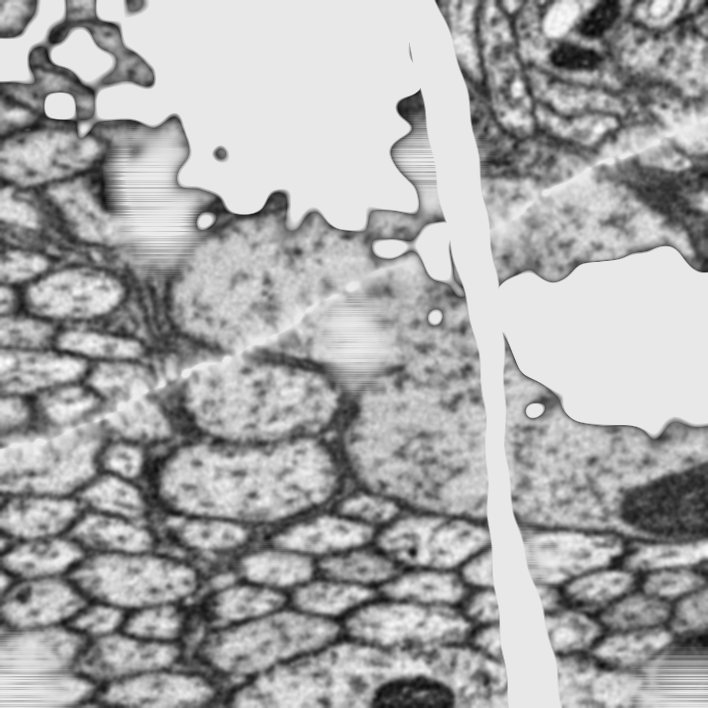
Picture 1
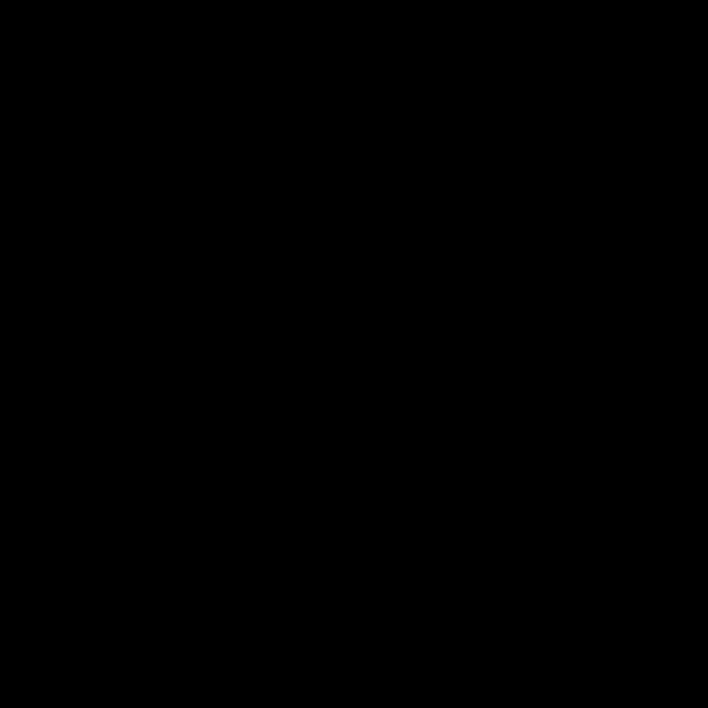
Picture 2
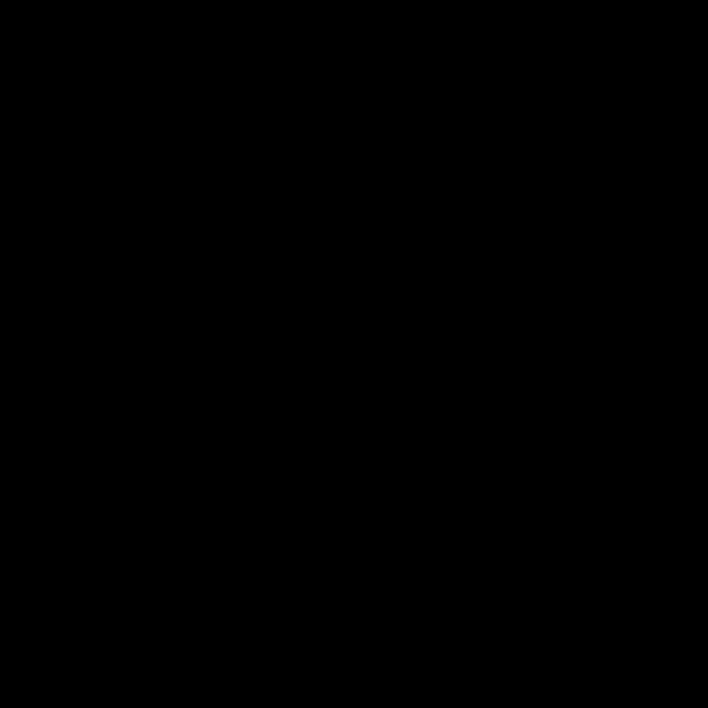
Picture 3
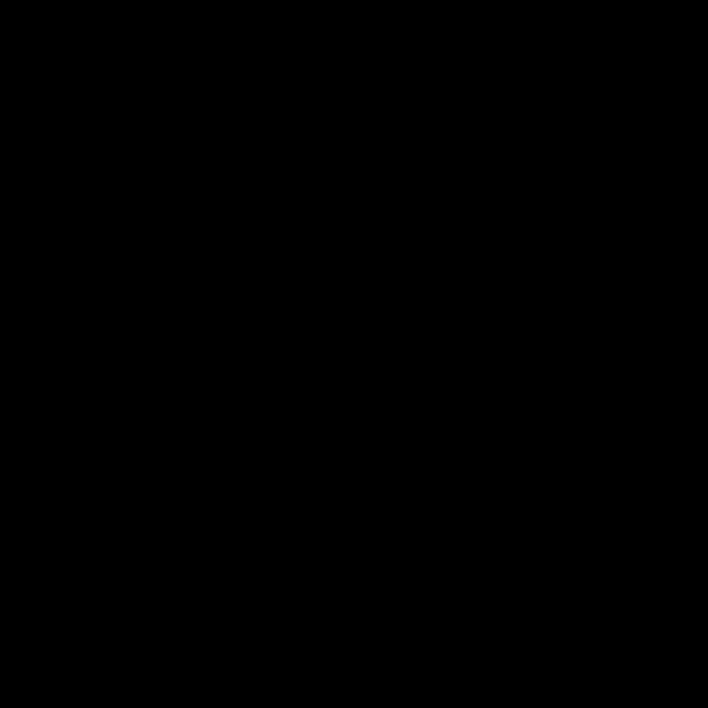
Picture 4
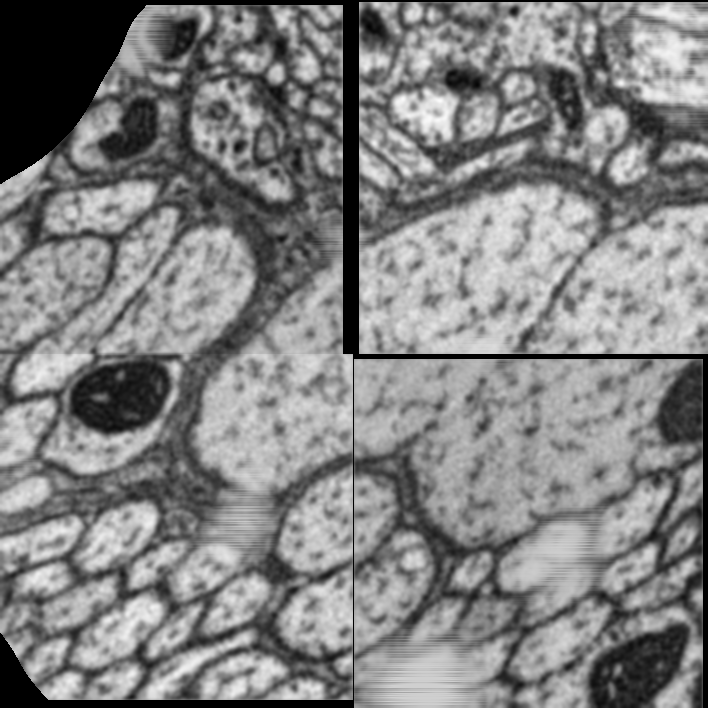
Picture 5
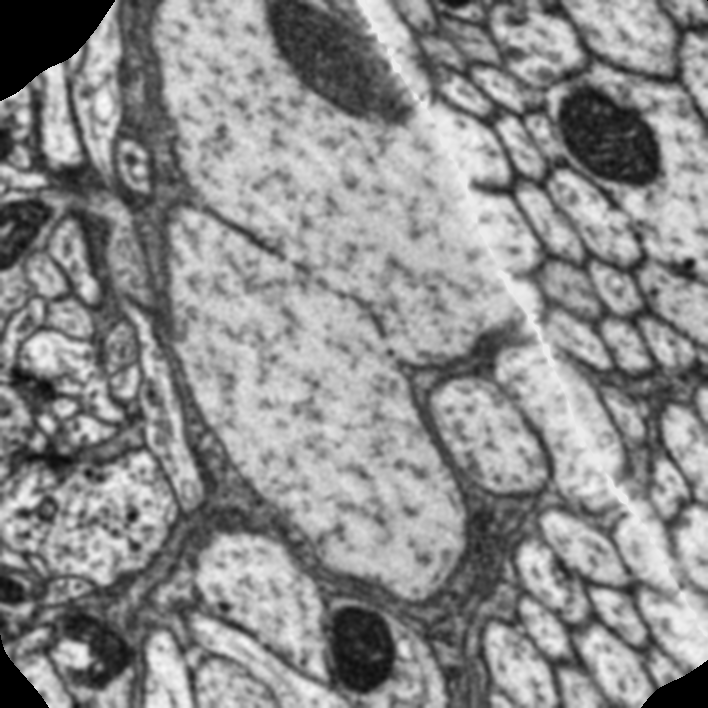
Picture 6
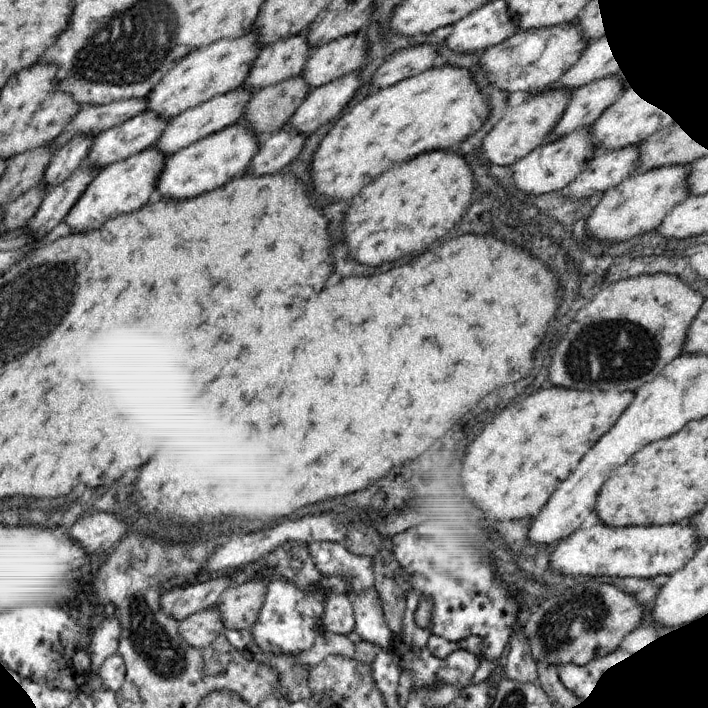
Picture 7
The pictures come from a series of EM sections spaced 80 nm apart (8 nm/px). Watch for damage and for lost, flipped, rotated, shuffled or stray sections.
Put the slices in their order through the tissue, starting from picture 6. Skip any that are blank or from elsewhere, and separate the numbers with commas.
6, 7, 5, 1

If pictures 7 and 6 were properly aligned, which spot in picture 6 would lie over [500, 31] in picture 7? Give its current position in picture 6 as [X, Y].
[658, 490]

